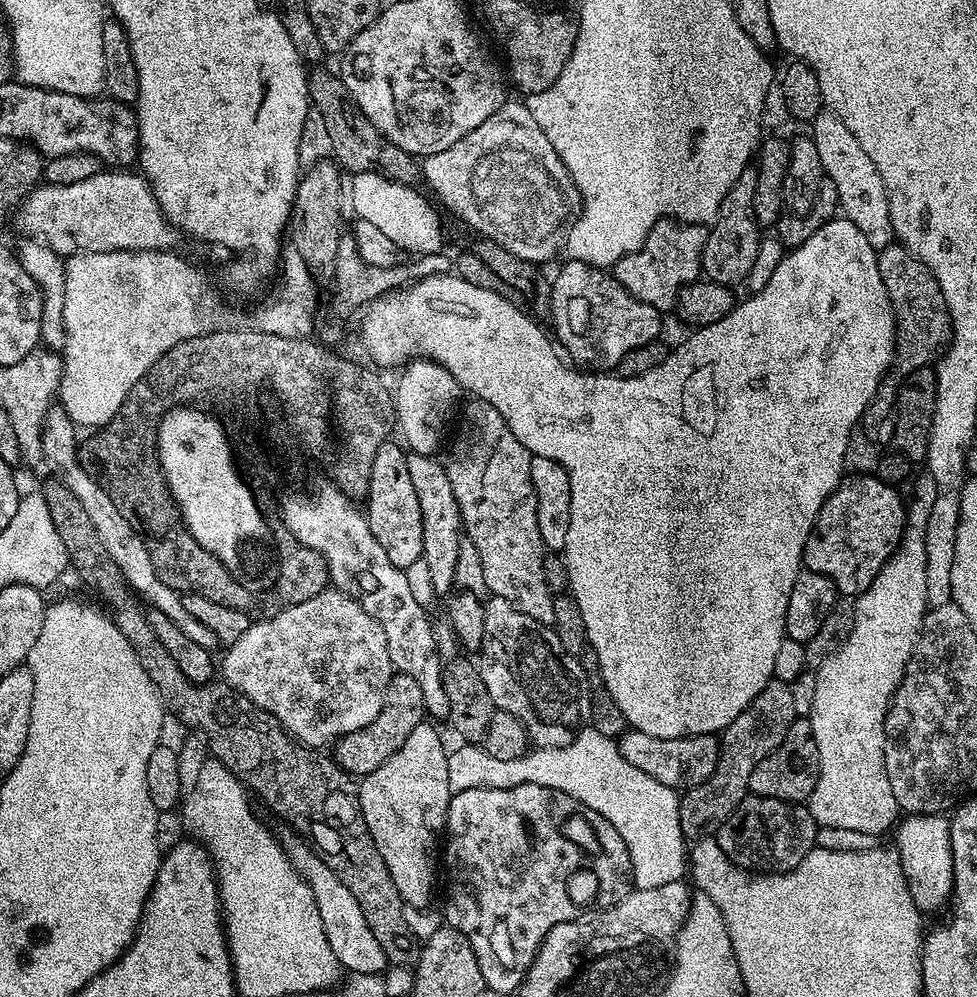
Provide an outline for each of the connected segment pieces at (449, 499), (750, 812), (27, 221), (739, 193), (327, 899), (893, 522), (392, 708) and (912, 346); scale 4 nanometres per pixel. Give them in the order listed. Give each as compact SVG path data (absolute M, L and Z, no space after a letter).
M408 452L406 470L410 470L410 482L414 482L414 494L418 494L418 506L422 506L422 550L423 560L430 569L430 579L434 582L437 594L453 591L458 570L458 554L460 553L460 537L462 525L458 498L454 498L454 489L450 487L448 469L439 464L436 456Z
M749 794L732 811L730 818L726 818L720 831L715 833L714 839L737 868L749 874L783 874L793 872L804 861L806 854L816 847L817 827L816 819L803 803Z
M101 170L94 178L70 182L70 186L41 183L22 203L24 228L29 237L47 244L62 258L77 252L162 252L175 249L178 229L162 214L143 175L132 170Z
M749 166L742 170L738 182L730 186L730 194L722 198L720 215L712 221L708 228L708 237L704 243L702 254L702 272L716 284L729 286L743 285L748 279L751 266L758 256L762 239L762 226L754 214L754 190L758 186L758 174L755 167Z
M284 830L282 834L279 833L278 839L285 849L288 860L314 894L315 906L318 907L319 918L323 924L323 933L326 934L330 950L333 951L340 966L353 974L381 975L387 969L388 963L382 952L382 946L374 938L370 928L366 926L366 918L362 914L358 900L346 886L342 885L338 876L326 866L319 853L310 844L288 830Z
M875 474L868 476L845 475L834 491L826 498L822 510L816 519L816 525L812 527L812 533L804 547L803 567L810 572L817 572L834 582L837 593L844 598L861 596L878 578L882 566L896 553L896 547L900 545L900 539L904 533L904 509L906 500L900 496L895 487L882 482Z
M393 675L378 718L374 718L370 726L362 726L362 730L354 730L340 737L334 745L334 759L353 778L369 776L378 770L378 766L382 766L382 762L386 762L386 758L390 758L390 754L394 754L394 750L398 750L398 746L402 746L402 742L406 742L410 730L425 723L425 720L422 686L418 686L418 682L409 676Z
M899 242L879 249L876 261L896 319L895 367L900 367L905 374L911 374L919 368L935 365L952 343L952 315L934 274Z

